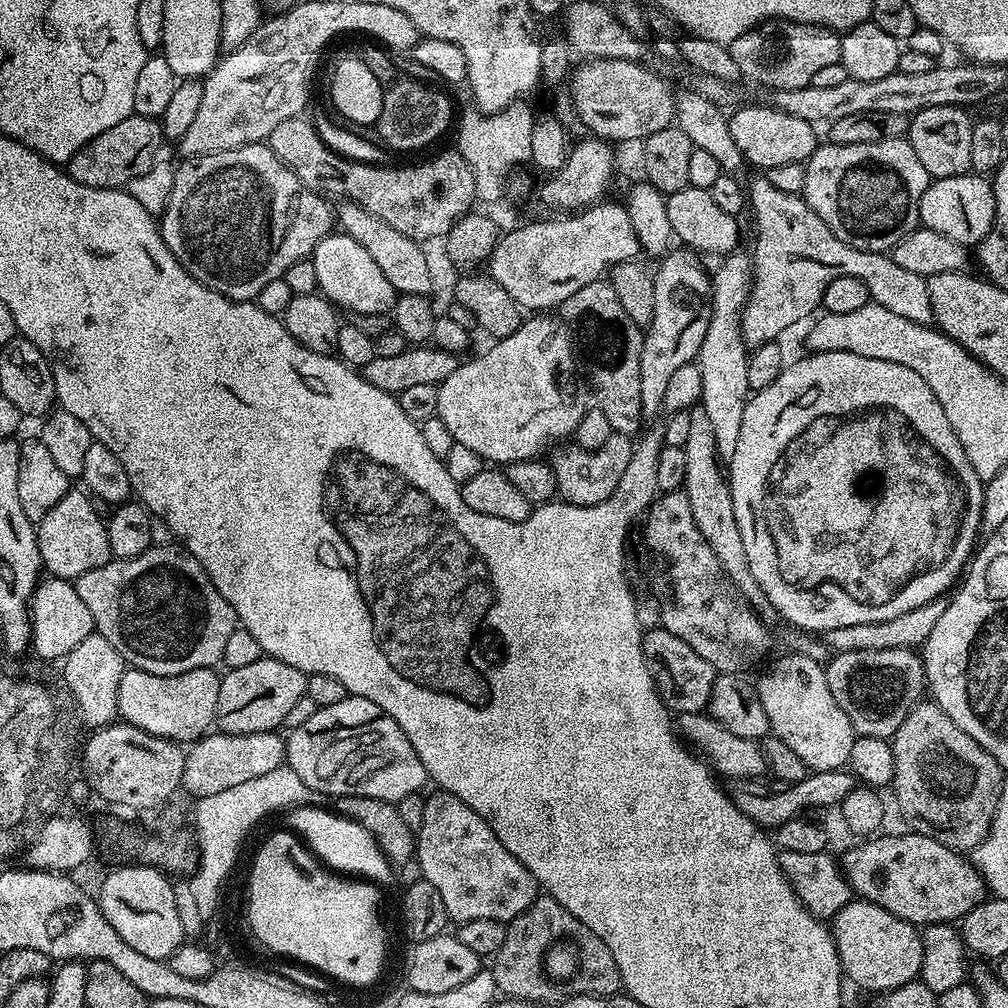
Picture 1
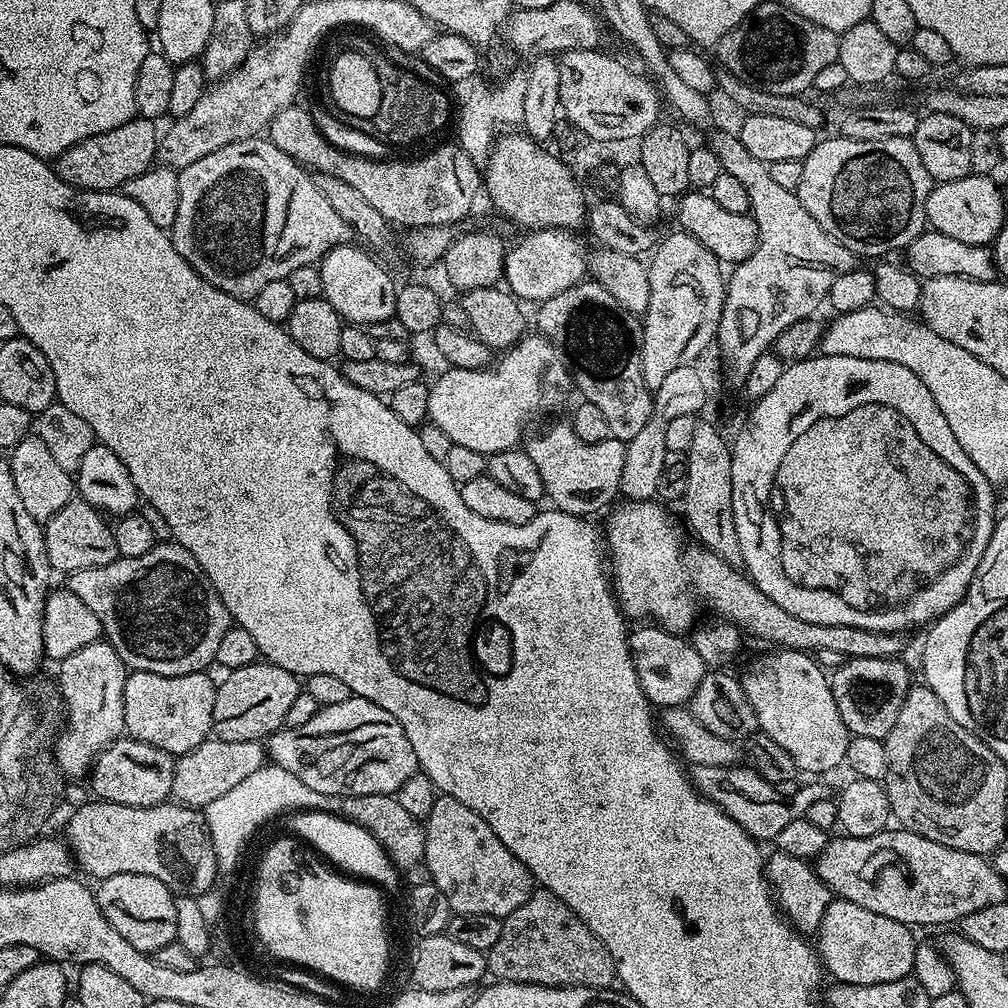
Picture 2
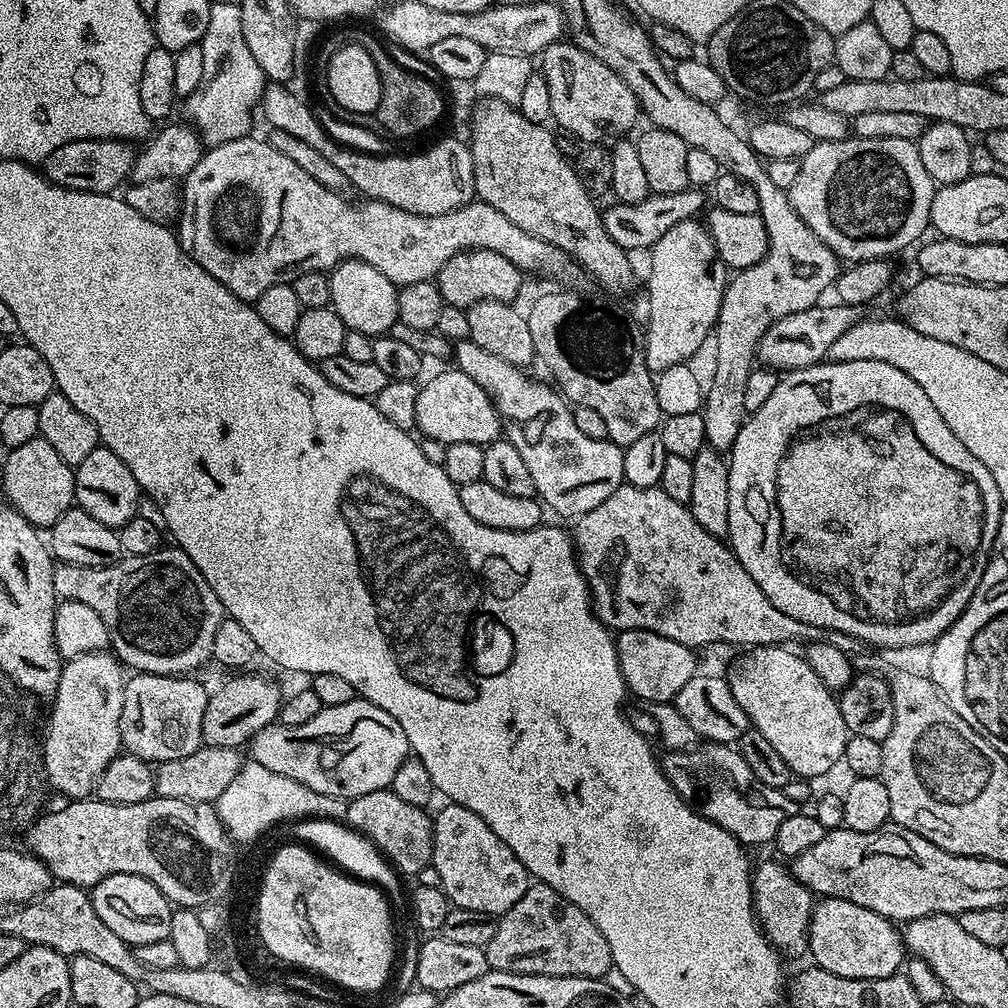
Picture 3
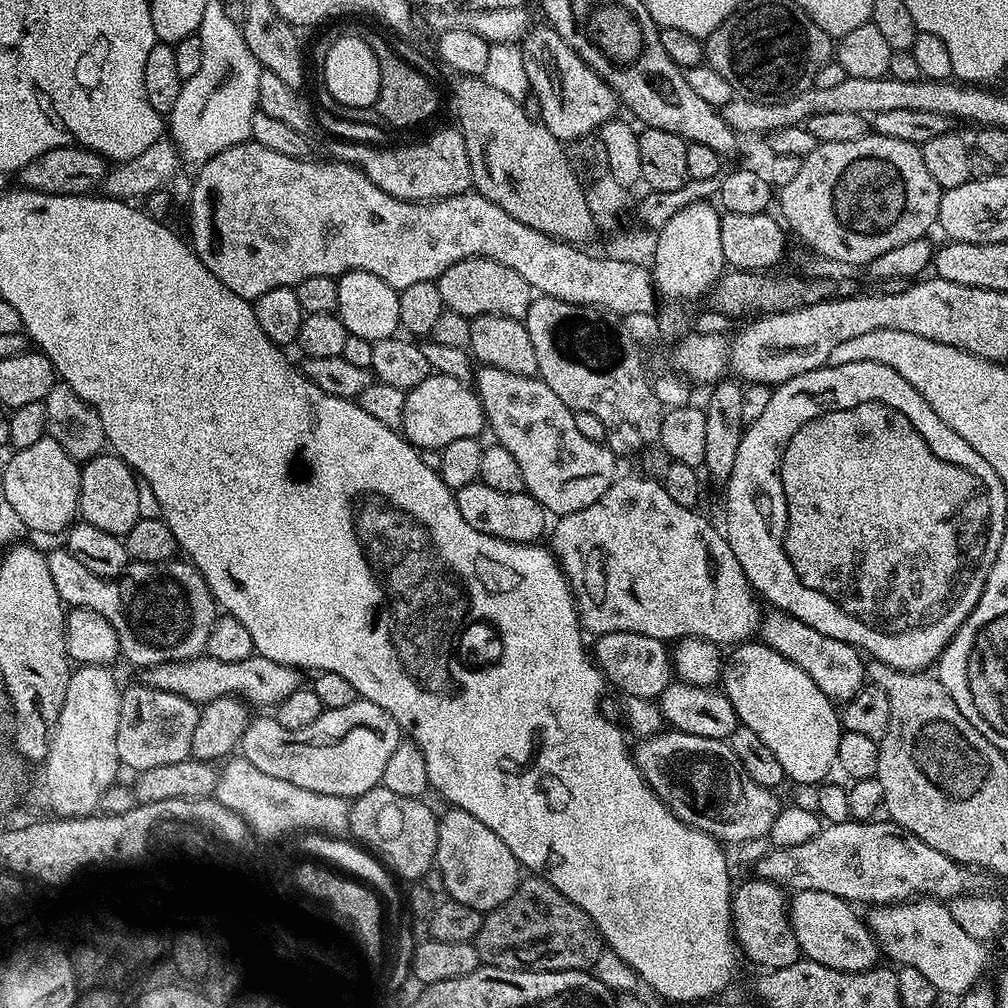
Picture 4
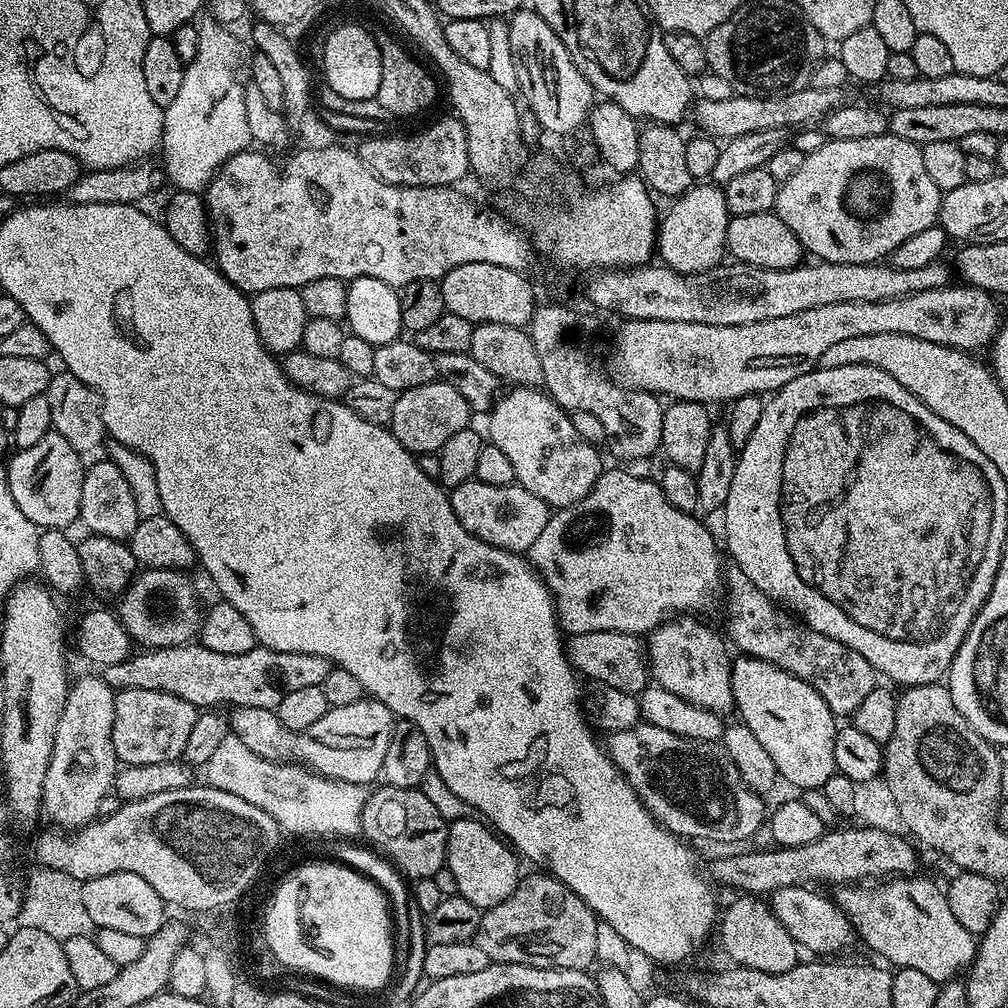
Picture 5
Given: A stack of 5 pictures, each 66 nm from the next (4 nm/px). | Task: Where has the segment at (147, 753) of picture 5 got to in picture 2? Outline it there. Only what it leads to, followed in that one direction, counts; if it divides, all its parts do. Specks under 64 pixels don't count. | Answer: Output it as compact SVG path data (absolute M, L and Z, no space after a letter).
M129 671L124 687L124 732L133 740L166 750L174 758L197 748L209 739L212 730L217 681L208 675L207 671L181 676Z

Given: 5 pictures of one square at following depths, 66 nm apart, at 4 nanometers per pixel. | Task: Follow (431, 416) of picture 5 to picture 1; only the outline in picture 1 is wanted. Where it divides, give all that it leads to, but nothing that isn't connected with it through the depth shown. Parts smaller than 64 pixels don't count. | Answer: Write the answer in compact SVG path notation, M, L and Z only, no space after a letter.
M552 314L529 316L532 317L529 320L527 317L514 334L499 337L481 356L465 364L463 361L454 374L438 386L436 415L446 422L456 443L474 450L474 454L492 466L507 466L516 460L543 457L549 451L548 444L556 444L567 436L569 439L575 433L582 414L590 406L585 381L576 377L576 360L572 357L574 336L568 325Z

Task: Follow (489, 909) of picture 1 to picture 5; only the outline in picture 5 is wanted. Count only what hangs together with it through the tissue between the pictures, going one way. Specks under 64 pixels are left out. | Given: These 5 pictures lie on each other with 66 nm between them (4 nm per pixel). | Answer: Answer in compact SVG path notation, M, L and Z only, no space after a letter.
M465 818L448 824L446 867L454 874L458 895L474 902L476 908L493 908L498 902L506 902L521 882L520 864L521 857L483 819Z

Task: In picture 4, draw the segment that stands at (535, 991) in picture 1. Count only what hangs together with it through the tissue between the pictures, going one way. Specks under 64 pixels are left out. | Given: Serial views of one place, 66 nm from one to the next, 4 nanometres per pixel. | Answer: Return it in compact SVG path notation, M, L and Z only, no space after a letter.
M524 878L521 879L520 889L505 904L485 915L478 947L483 959L498 968L521 968L523 972L582 972L595 969L600 951L605 951L606 945L596 923L577 904L570 902L562 890L543 878Z

